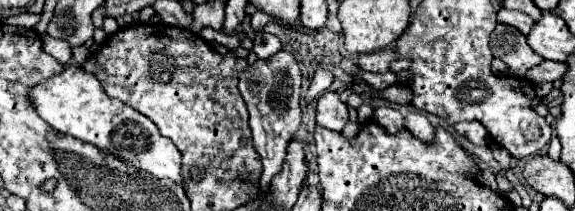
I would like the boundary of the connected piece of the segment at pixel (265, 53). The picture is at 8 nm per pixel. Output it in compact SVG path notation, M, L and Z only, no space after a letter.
M258 32L256 38L254 38L254 42L256 42L256 46L252 50L256 52L258 58L270 58L278 50L282 50L280 40L276 36L272 36L272 34L266 34L266 32Z

